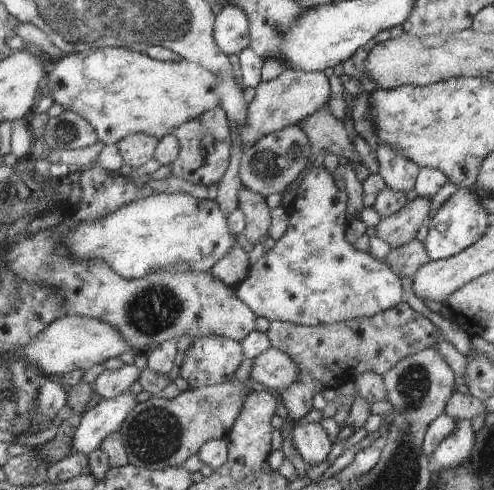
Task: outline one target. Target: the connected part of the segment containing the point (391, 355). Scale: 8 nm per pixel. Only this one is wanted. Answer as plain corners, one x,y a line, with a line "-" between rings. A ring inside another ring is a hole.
398,303
394,308
379,312
371,317
358,317
355,319
340,321
332,324
319,324
311,327
303,327
284,321
271,321
266,330
266,336
271,345
288,353
300,369
300,376
288,388
279,391
283,406
286,409
288,422
301,420
311,409
313,396
323,390
332,387
337,389
341,384
353,381
358,375
371,372
383,376
399,360
408,355
420,352
421,349
433,347
436,350
434,336
435,326
417,314
407,303

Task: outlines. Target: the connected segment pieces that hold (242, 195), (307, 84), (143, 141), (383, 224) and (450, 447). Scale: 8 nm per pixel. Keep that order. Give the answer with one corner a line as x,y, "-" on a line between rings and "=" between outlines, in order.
242,185
236,196
238,210
245,217
243,236
254,245
257,242
262,242
261,238
267,238
267,228
270,221
266,198
259,197
255,192
250,192
=
287,69
274,80
260,83
255,88
255,97
249,103
246,124
238,127
243,148
250,147
255,140
261,139
264,135
301,123
307,116
324,108
329,98
329,82
325,74
318,71
=
136,133
121,140
117,146
124,162
134,170
154,158
159,142
159,138
152,135
=
417,197
396,213
384,217
374,227
376,237
386,242
390,248
405,245
415,238
416,231
427,218
430,207
429,197
=
455,421
455,429
439,445
433,449
429,456
431,470
443,473
459,467
463,460
470,456
474,444
474,434
469,421

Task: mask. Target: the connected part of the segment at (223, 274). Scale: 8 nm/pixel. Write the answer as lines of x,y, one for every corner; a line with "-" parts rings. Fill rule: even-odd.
239,242
210,269
208,274
229,288
240,284
248,272
248,254

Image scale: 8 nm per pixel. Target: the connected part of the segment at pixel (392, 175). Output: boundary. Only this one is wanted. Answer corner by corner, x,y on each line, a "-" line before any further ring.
379,143
375,148
375,156
379,164
378,175
385,182
386,187
401,193
407,193
414,188
418,167
403,157
391,145

